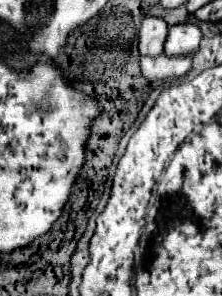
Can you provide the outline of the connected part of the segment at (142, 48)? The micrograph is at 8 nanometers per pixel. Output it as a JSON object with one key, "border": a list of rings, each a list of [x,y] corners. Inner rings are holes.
{"border":[[[145,17],[139,29],[139,53],[141,55],[159,55],[167,39],[169,25],[159,17]]]}

